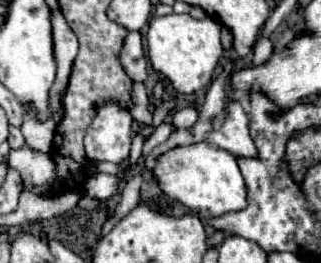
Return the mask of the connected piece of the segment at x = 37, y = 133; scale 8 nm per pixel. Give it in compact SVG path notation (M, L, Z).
M27 110L21 130L29 148L35 148L39 152L51 152L51 140L55 134L55 124L51 118L47 122L37 122L33 110Z

